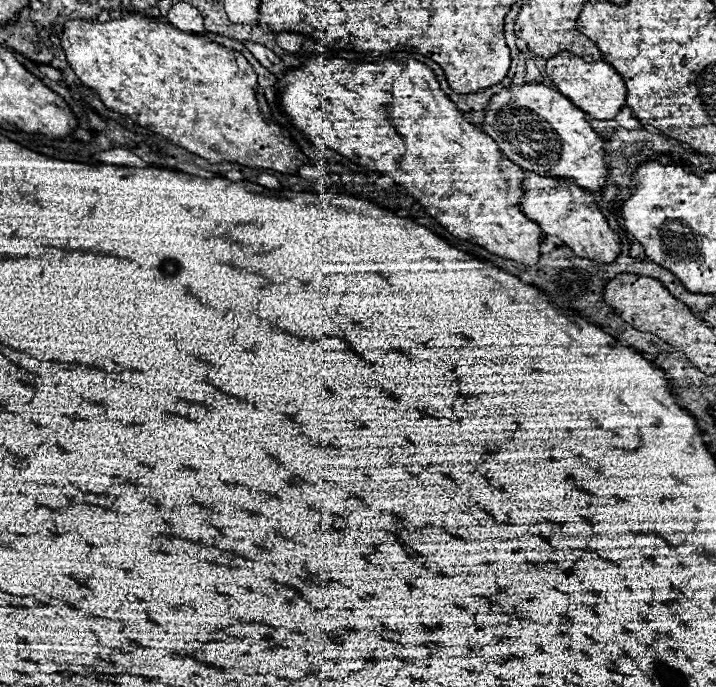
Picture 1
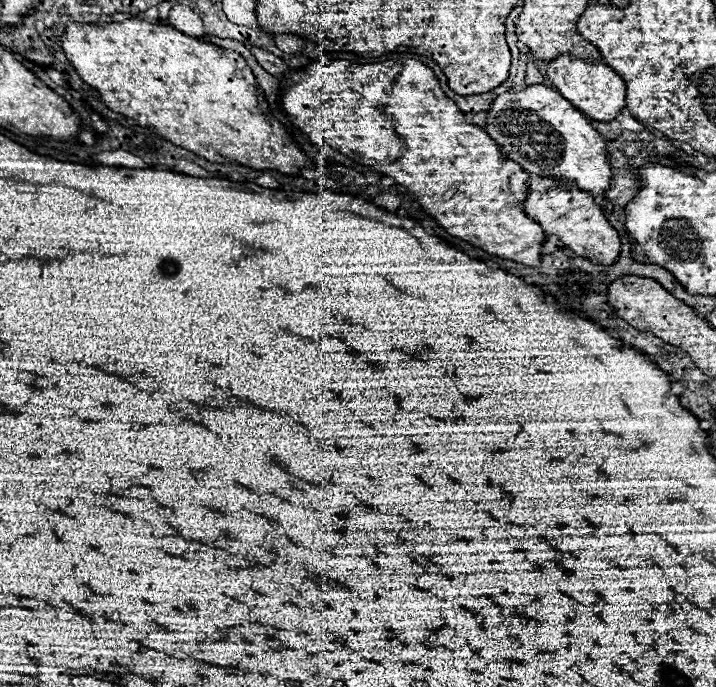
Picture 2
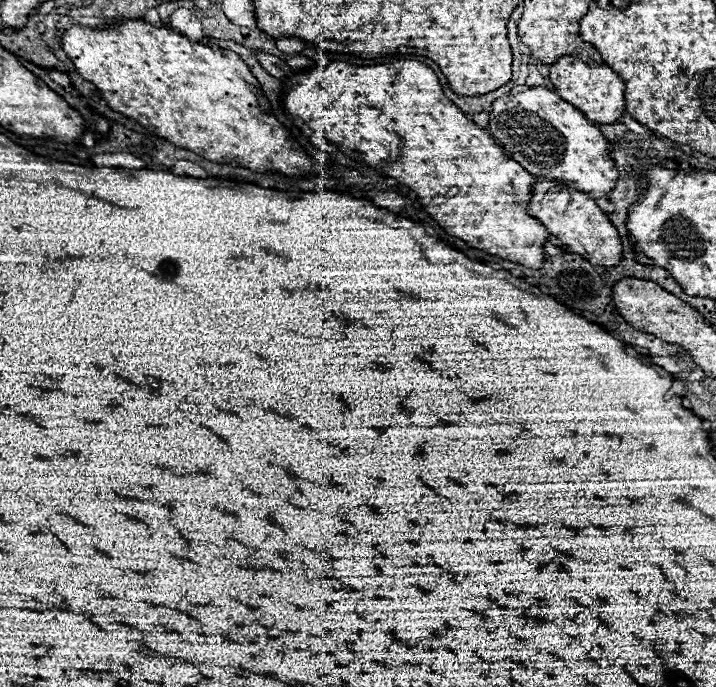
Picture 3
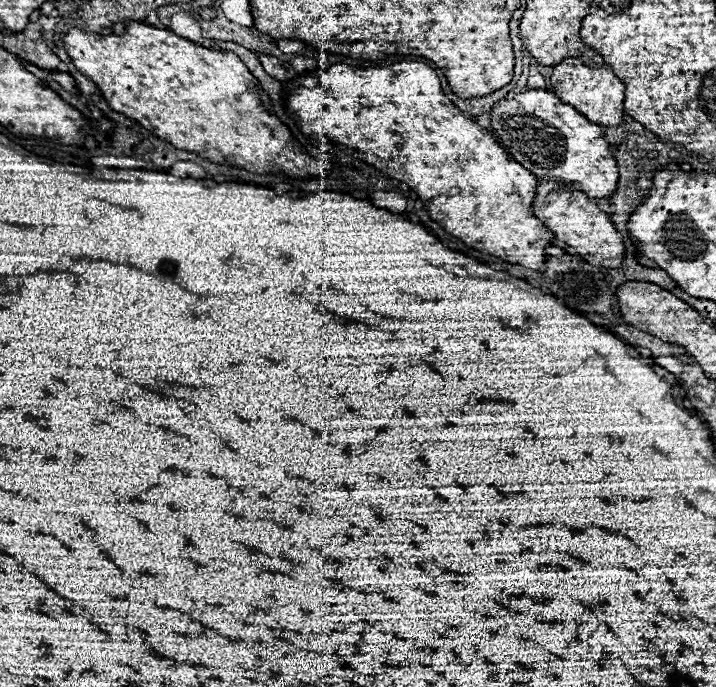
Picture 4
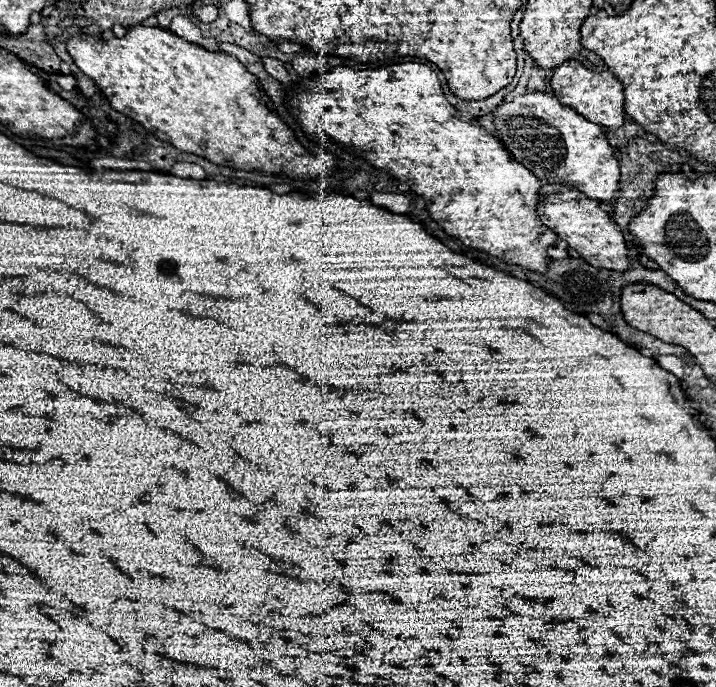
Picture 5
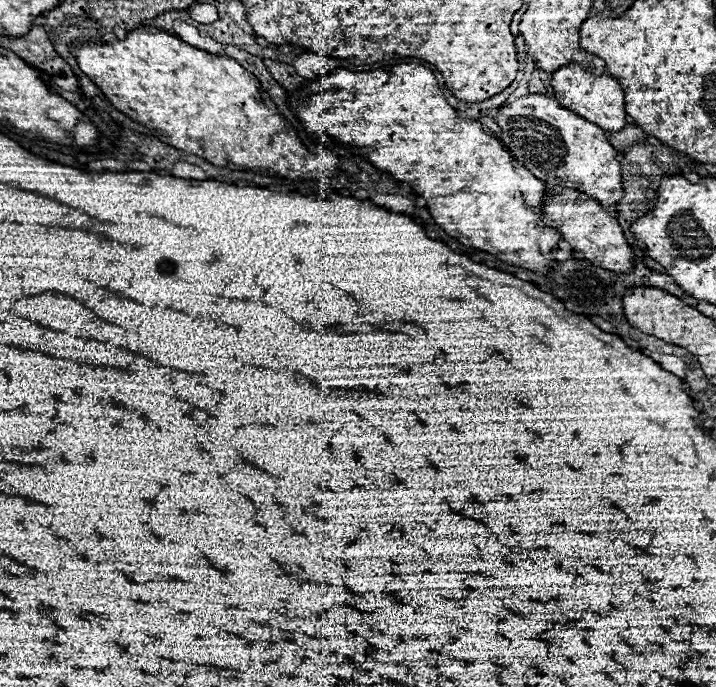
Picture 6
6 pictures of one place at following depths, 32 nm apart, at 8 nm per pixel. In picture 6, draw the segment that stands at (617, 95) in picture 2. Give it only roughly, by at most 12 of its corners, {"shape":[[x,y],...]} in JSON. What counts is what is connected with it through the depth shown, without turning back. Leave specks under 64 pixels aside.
{"shape":[[580,64],[552,76],[556,100],[616,132],[626,124],[624,90],[608,72]]}

